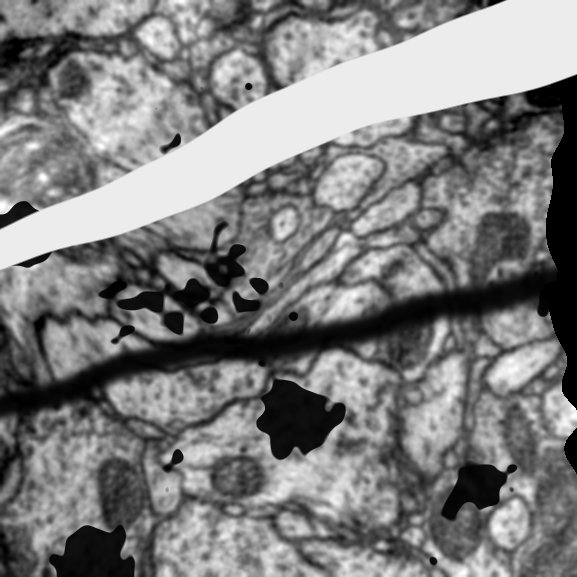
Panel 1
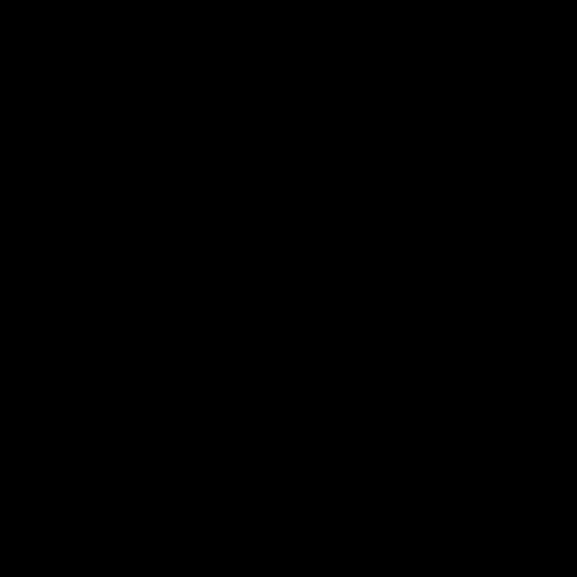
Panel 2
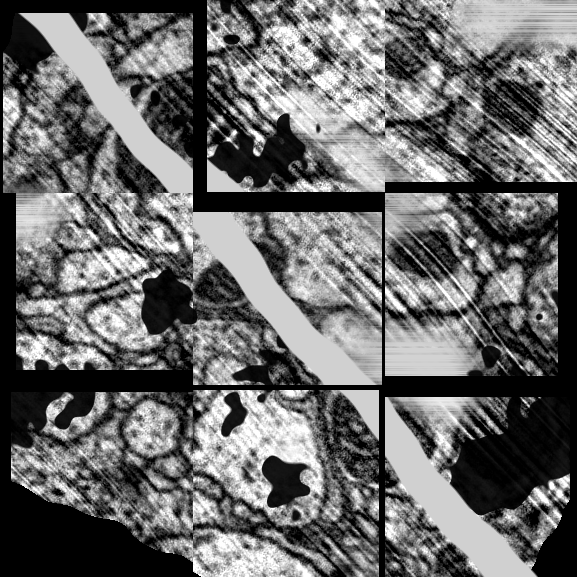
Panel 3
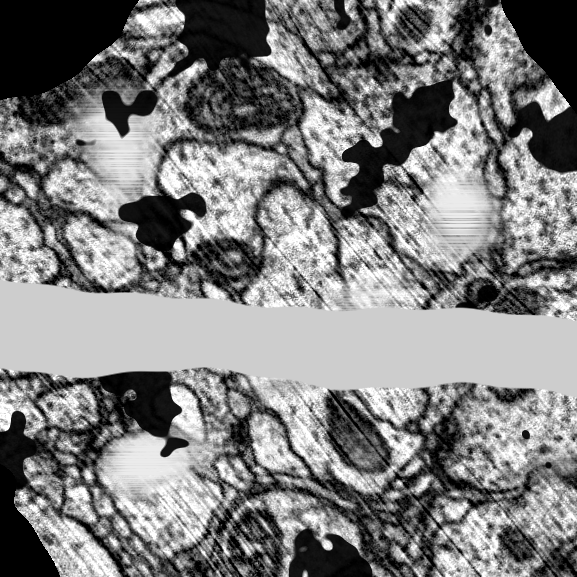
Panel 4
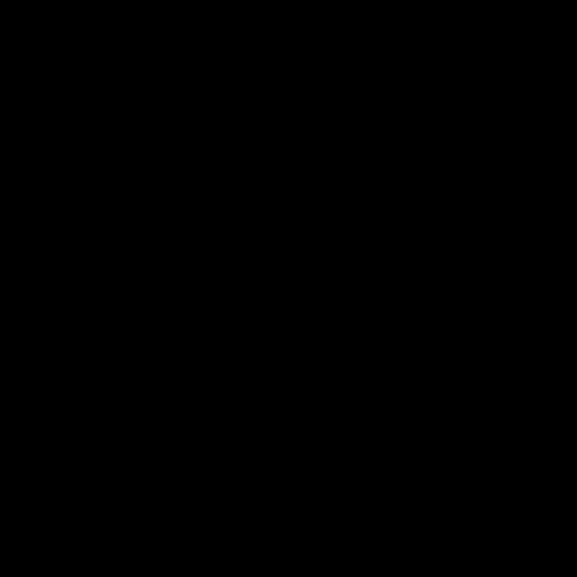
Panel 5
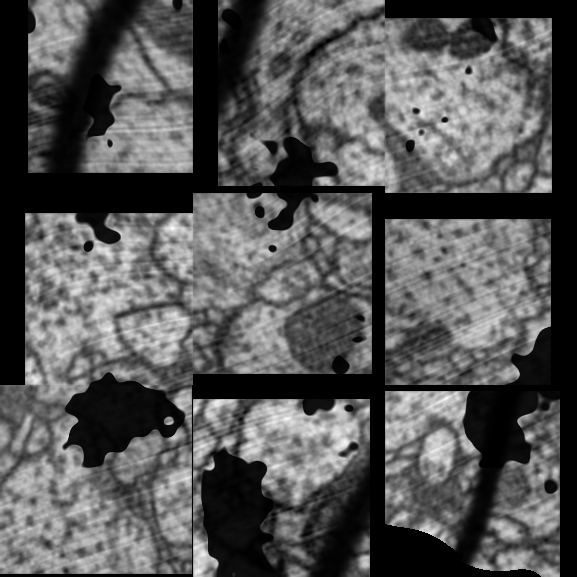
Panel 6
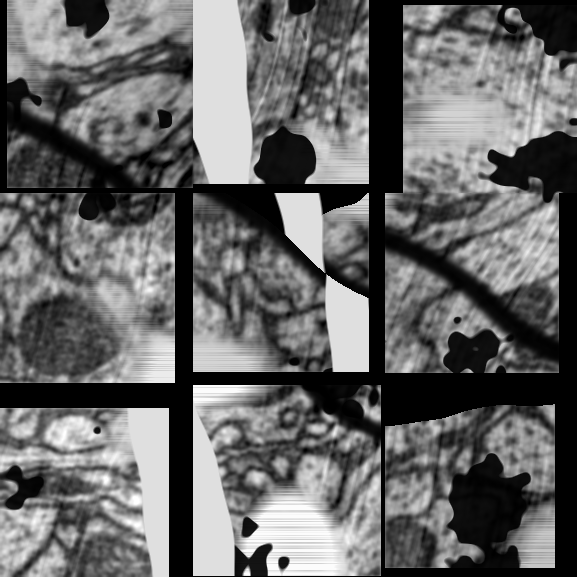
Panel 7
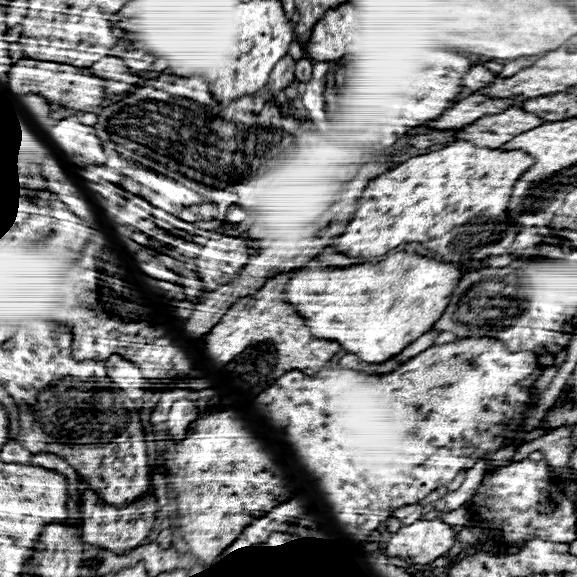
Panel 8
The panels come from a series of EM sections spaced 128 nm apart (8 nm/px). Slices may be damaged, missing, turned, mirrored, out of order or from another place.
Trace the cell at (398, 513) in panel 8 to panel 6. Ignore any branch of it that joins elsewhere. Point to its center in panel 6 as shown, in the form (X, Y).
(543, 247)

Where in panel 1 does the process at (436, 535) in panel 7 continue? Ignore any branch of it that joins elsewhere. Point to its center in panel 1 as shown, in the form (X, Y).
(342, 185)

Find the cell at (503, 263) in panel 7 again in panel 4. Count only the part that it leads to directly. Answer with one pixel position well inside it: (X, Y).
(217, 190)

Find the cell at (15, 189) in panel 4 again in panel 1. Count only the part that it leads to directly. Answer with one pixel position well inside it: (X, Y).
(452, 122)

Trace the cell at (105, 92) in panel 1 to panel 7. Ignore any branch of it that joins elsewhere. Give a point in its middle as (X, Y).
(126, 119)

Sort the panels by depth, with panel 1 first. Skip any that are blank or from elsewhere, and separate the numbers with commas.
1, 3, 4, 6, 8, 7

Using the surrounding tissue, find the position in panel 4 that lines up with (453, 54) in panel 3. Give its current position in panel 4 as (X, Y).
(505, 252)

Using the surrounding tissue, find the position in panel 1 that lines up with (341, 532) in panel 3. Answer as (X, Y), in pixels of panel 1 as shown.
(34, 71)

